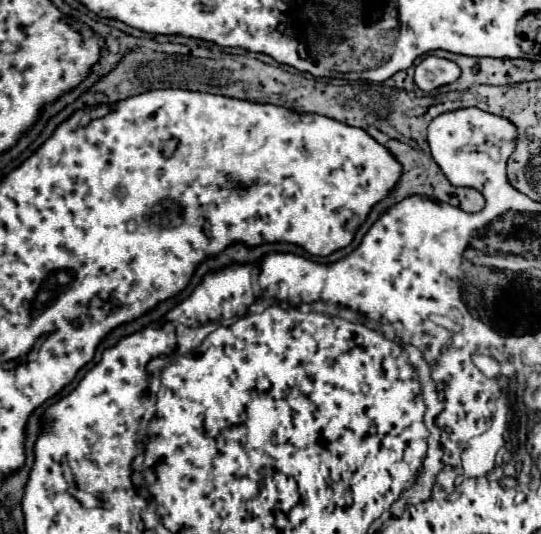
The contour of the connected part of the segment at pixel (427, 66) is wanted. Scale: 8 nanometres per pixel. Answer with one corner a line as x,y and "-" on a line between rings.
427,56
415,68
415,84
421,90
431,92
431,90
435,90
439,86
455,82
459,78
459,74
461,74
461,68
455,62
439,58
439,56

